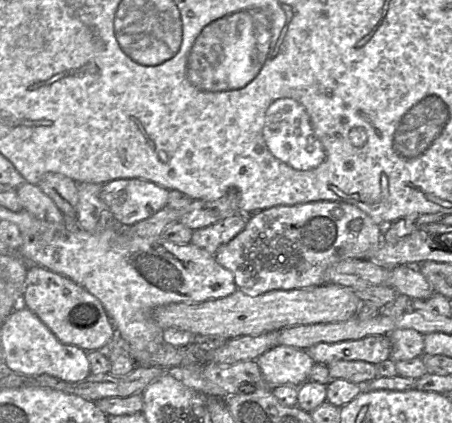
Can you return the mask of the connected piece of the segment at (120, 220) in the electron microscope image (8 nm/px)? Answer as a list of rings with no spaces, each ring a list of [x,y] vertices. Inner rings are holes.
[[[119,179],[104,184],[100,198],[118,225],[131,227],[167,207],[169,190],[142,179]]]

